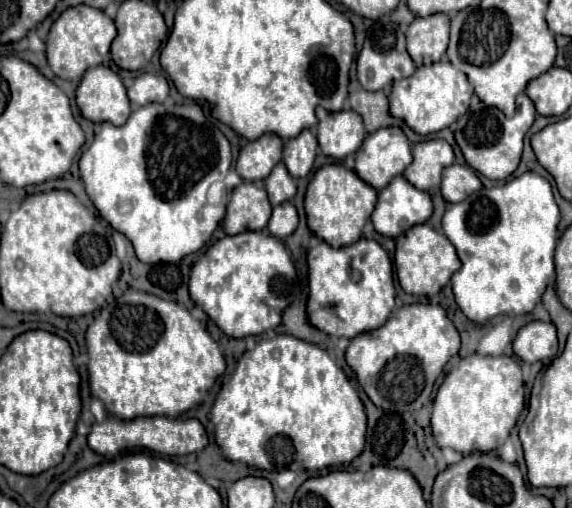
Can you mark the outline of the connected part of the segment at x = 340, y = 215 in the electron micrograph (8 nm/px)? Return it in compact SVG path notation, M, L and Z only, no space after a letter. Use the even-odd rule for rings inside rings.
M339 163L323 165L315 171L305 193L307 225L319 239L329 243L331 247L345 247L361 237L363 227L375 209L375 203L377 191L371 185L365 185L365 181L361 181L355 171L349 171Z

